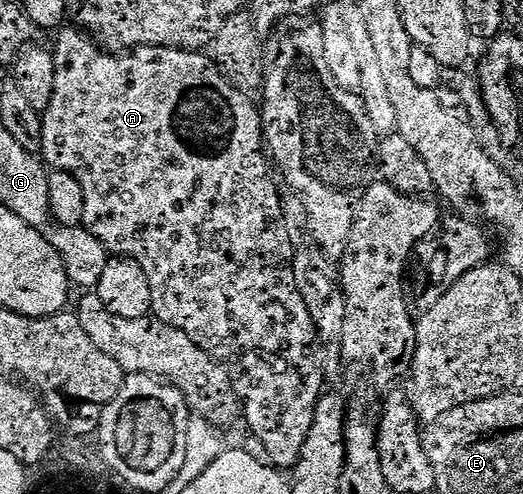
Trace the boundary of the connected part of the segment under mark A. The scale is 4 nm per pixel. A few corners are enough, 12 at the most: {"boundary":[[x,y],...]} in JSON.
{"boundary":[[52,46],[41,160],[293,470],[324,392],[257,104]]}

